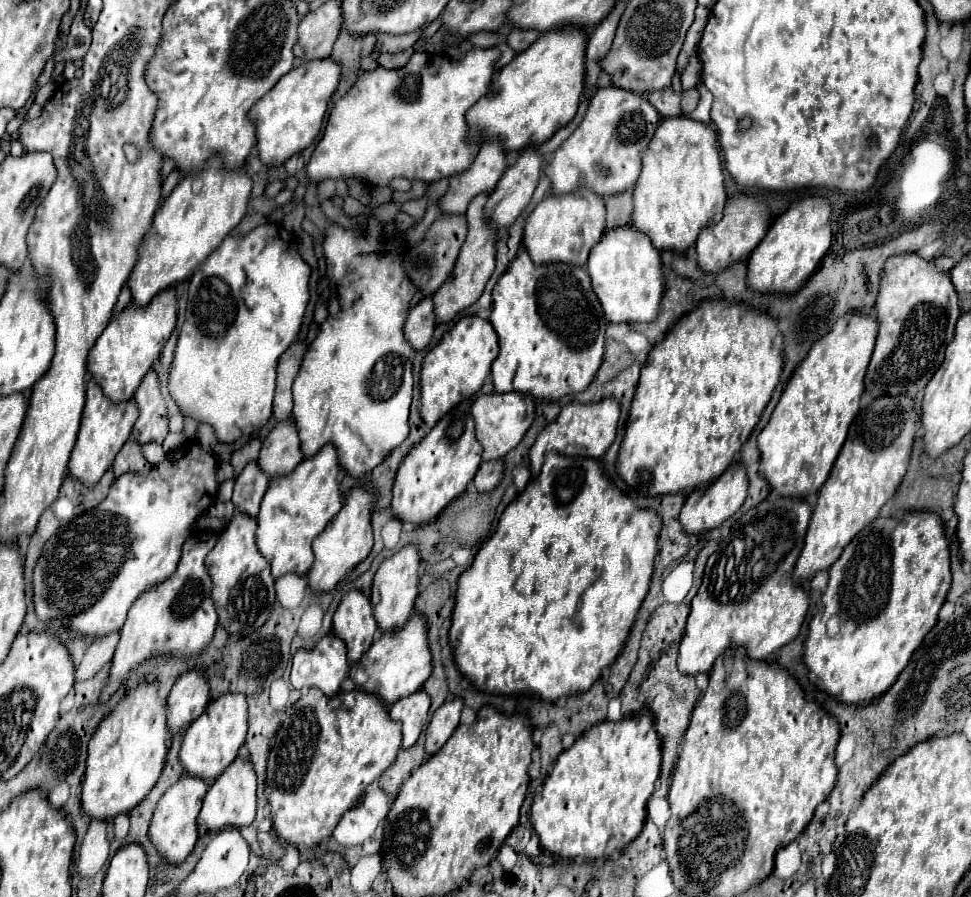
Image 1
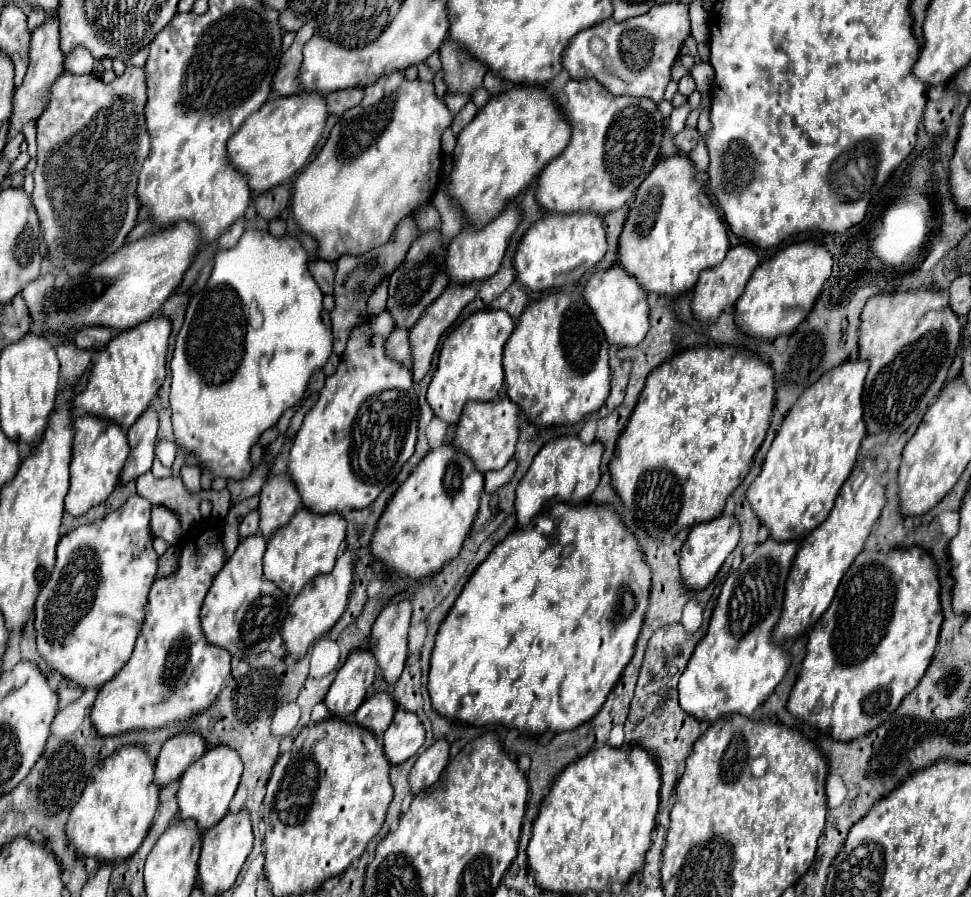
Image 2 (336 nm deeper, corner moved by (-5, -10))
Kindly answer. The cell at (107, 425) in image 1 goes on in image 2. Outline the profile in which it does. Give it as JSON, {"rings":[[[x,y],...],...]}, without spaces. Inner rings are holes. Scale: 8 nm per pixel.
{"rings":[[[92,414],[78,416],[74,418],[72,428],[74,428],[74,440],[72,440],[70,490],[66,496],[66,512],[70,516],[82,516],[110,496],[110,492],[118,484],[120,470],[130,454],[130,448],[122,428],[98,416]]]}

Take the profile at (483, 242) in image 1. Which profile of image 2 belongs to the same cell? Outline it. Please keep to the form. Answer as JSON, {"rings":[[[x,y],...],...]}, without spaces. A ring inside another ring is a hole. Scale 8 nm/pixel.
{"rings":[[[450,284],[436,302],[432,302],[424,314],[420,316],[420,320],[416,322],[416,326],[410,330],[410,344],[412,344],[412,376],[414,376],[414,382],[420,382],[428,370],[430,370],[430,362],[432,362],[432,356],[436,352],[436,346],[438,346],[438,340],[440,336],[450,328],[450,324],[454,324],[454,320],[458,318],[458,314],[462,312],[462,308],[476,296],[476,286],[470,286],[470,284]]]}

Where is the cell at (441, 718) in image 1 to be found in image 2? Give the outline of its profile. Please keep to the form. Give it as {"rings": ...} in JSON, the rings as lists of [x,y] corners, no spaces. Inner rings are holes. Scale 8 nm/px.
{"rings":[[[438,740],[436,744],[432,744],[426,752],[422,752],[418,756],[416,764],[410,770],[408,780],[412,786],[412,794],[418,794],[418,792],[434,786],[446,764],[448,764],[448,742]]]}

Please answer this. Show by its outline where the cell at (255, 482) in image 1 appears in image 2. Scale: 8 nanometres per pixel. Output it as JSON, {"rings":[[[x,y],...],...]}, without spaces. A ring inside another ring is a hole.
{"rings":[[[256,510],[250,512],[250,514],[246,514],[246,516],[242,518],[240,526],[238,526],[238,536],[240,536],[240,540],[244,540],[244,538],[248,538],[248,536],[254,536],[254,534],[258,532],[258,522],[260,522],[260,516],[258,516]]]}

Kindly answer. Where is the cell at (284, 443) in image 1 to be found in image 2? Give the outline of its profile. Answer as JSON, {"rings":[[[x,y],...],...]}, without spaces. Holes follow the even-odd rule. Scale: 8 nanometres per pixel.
{"rings":[[[288,474],[270,476],[260,492],[260,532],[268,540],[276,528],[288,524],[300,506],[300,496]]]}

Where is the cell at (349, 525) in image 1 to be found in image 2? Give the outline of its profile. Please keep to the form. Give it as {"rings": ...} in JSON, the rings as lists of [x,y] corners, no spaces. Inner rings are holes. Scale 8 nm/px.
{"rings":[[[344,550],[338,560],[336,560],[336,566],[332,572],[328,574],[322,574],[322,576],[316,576],[312,582],[308,582],[304,586],[304,590],[296,596],[296,600],[292,602],[290,606],[290,612],[288,612],[288,618],[284,620],[282,624],[282,640],[284,640],[284,648],[286,648],[286,656],[292,656],[294,660],[300,660],[300,656],[306,654],[308,646],[328,634],[332,630],[332,626],[340,620],[340,616],[344,614],[346,610],[346,604],[348,604],[348,594],[350,594],[350,588],[352,588],[352,572],[354,568],[354,554],[350,550]]]}

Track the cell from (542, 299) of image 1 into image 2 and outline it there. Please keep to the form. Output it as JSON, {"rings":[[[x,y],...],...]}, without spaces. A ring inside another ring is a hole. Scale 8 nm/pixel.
{"rings":[[[558,290],[534,300],[520,316],[516,330],[504,348],[504,372],[508,384],[508,396],[522,410],[526,420],[534,426],[562,426],[576,424],[586,414],[596,412],[610,392],[610,366],[608,366],[608,342],[594,314],[586,306],[584,298],[576,292]]]}

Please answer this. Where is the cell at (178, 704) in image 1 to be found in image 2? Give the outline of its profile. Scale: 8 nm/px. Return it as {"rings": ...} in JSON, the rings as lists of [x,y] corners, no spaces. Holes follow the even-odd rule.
{"rings":[[[178,734],[164,742],[160,756],[156,760],[156,784],[162,788],[172,780],[178,780],[190,764],[194,764],[206,750],[206,742],[202,736],[194,734]]]}

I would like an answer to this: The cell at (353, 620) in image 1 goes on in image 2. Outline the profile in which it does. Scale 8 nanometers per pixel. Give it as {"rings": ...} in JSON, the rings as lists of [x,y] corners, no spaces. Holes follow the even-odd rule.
{"rings":[[[354,650],[338,670],[324,704],[332,716],[348,718],[370,694],[376,676],[376,660],[370,650]]]}

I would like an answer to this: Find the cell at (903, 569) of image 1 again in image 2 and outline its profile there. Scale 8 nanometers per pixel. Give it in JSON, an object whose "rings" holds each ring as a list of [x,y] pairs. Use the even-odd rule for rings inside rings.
{"rings":[[[914,546],[914,548],[896,548],[896,550],[890,550],[886,554],[880,554],[880,552],[876,552],[876,554],[872,554],[872,552],[858,554],[854,564],[844,574],[830,608],[822,614],[822,618],[816,622],[816,626],[810,632],[806,658],[802,662],[802,670],[800,670],[798,680],[796,680],[796,684],[794,684],[792,692],[790,692],[790,698],[788,698],[788,706],[786,706],[788,712],[792,716],[800,718],[800,720],[806,720],[808,724],[816,726],[818,730],[826,732],[834,740],[844,740],[844,742],[854,740],[854,738],[858,738],[862,734],[868,734],[870,730],[878,728],[880,724],[884,724],[892,716],[892,712],[900,706],[904,696],[910,694],[918,686],[918,682],[922,680],[926,668],[930,666],[930,660],[932,660],[932,654],[934,654],[934,648],[936,648],[936,642],[938,642],[938,634],[940,634],[940,624],[932,622],[938,612],[940,612],[940,582],[938,582],[938,576],[936,576],[936,562],[934,562],[934,558],[930,554],[926,554],[924,548]]]}

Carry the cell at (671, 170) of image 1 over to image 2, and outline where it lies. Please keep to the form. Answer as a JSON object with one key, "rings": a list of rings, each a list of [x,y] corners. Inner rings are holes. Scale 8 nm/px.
{"rings":[[[674,154],[656,164],[656,168],[646,176],[636,192],[636,200],[630,206],[628,218],[624,222],[624,230],[618,242],[618,262],[620,266],[642,284],[646,294],[656,296],[680,296],[694,288],[698,274],[706,268],[720,266],[728,252],[728,234],[726,224],[722,222],[718,210],[706,196],[702,184],[696,180],[696,170],[688,156]]]}

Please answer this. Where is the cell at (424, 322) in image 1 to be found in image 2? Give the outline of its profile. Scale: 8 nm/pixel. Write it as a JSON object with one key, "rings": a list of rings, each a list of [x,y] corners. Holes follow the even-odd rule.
{"rings":[[[396,328],[388,338],[386,338],[386,352],[392,360],[398,364],[412,368],[412,352],[408,344],[408,332],[402,328]]]}

